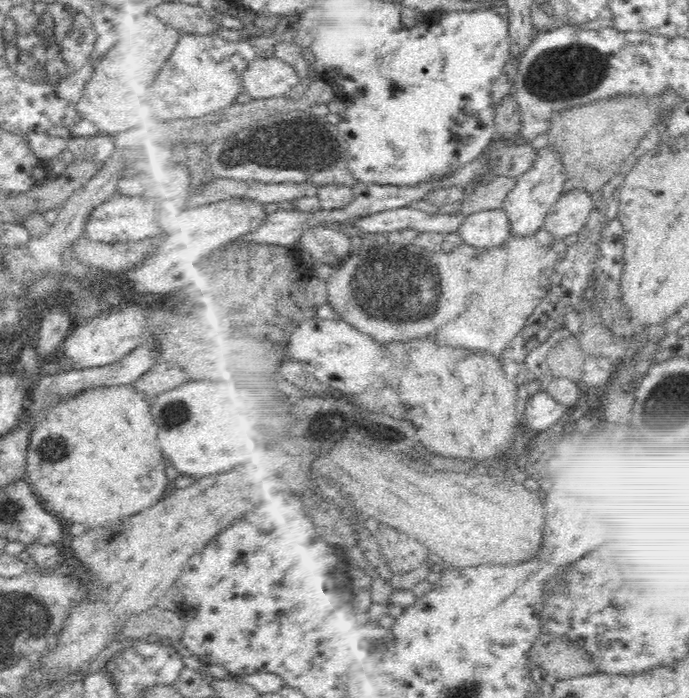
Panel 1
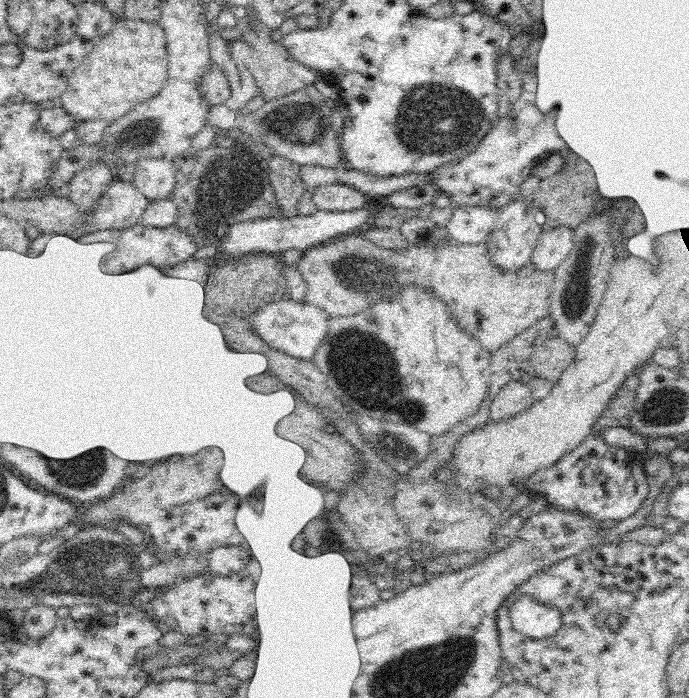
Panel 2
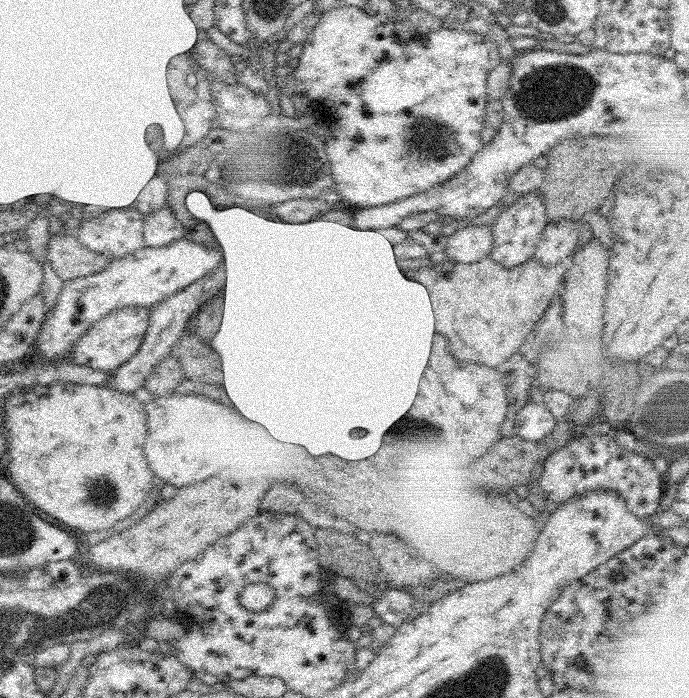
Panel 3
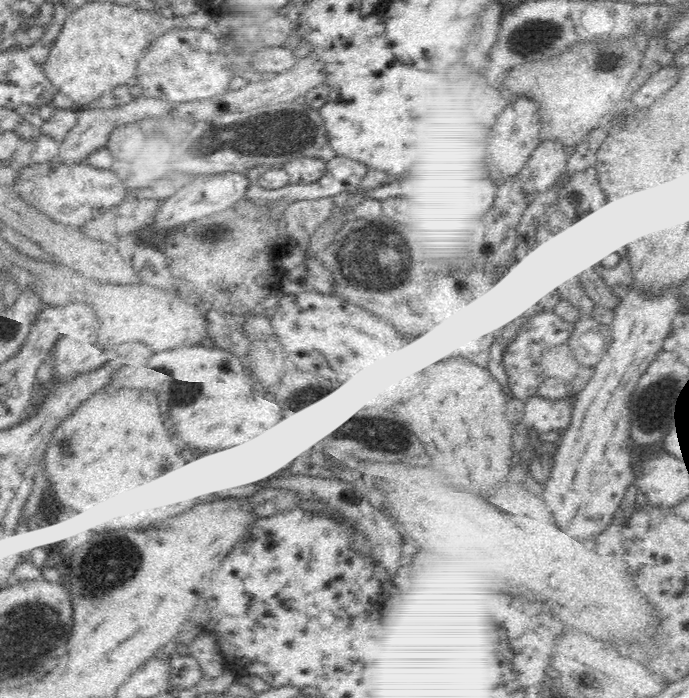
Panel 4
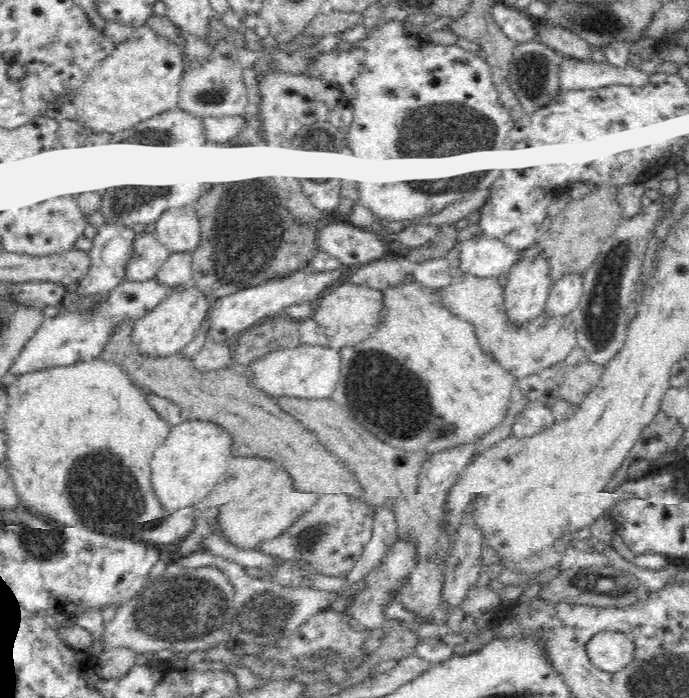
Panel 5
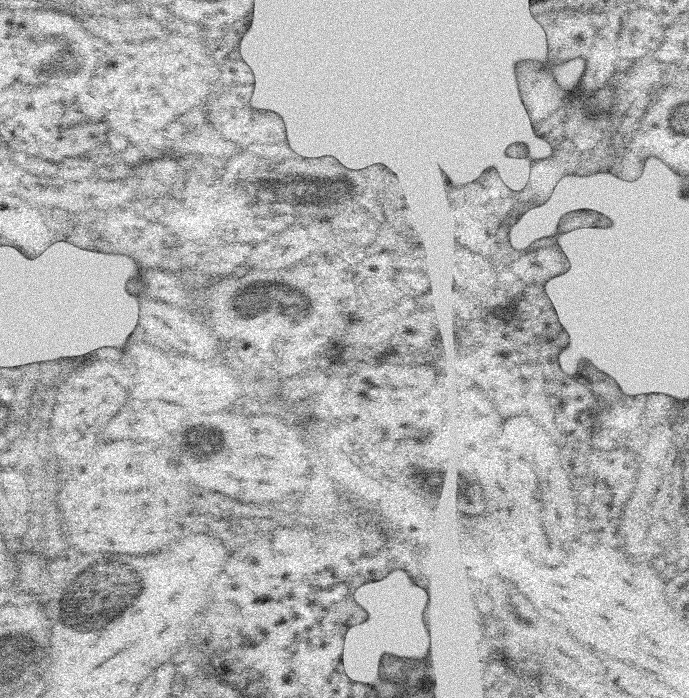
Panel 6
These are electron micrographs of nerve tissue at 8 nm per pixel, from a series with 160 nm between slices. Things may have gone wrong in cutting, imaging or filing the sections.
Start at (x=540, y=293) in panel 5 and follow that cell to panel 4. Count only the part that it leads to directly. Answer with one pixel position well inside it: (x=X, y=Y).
(x=516, y=133)

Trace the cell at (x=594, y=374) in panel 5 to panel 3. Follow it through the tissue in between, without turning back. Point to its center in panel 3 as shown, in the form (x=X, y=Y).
(x=558, y=370)

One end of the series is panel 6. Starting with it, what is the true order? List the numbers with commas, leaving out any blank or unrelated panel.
6, 4, 1, 3, 2, 5

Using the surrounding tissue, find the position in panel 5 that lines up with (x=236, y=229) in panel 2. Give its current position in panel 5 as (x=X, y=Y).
(x=257, y=284)

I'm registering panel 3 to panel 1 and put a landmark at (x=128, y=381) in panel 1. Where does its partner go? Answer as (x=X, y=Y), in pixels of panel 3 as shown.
(x=120, y=394)

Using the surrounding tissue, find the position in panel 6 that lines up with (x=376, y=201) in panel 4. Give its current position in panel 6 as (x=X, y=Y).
(x=421, y=264)

